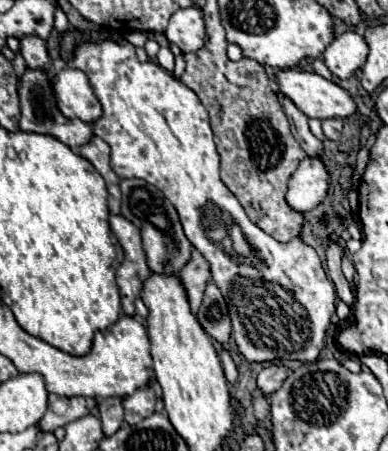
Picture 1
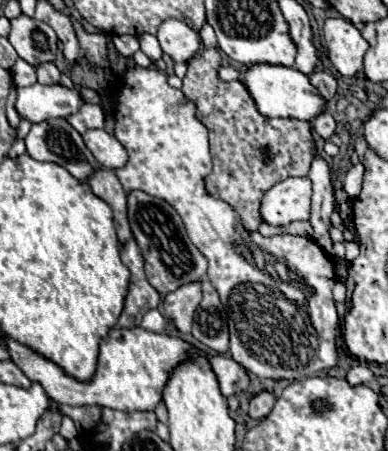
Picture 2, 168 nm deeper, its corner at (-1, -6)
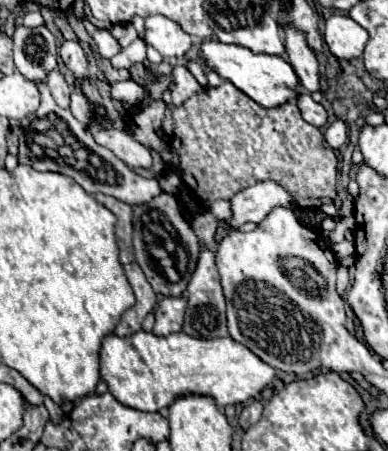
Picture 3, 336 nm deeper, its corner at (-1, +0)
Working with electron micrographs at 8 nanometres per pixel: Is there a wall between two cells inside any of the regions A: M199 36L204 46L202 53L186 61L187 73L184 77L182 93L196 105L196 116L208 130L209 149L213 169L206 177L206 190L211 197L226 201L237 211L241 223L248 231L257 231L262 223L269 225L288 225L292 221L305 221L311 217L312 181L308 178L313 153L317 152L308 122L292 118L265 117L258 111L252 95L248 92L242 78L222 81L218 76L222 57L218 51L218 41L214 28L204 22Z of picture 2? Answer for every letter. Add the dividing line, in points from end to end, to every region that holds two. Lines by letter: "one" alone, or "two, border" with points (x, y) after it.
A: two, border (306, 176), (289, 176), (276, 182), (263, 195), (260, 205), (263, 222)

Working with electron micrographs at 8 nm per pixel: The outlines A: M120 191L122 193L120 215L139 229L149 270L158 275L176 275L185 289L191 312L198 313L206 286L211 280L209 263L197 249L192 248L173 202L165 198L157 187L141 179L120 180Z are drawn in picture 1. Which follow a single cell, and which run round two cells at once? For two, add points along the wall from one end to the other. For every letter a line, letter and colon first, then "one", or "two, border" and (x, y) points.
A: two, border (192, 248), (189, 259), (175, 274)

